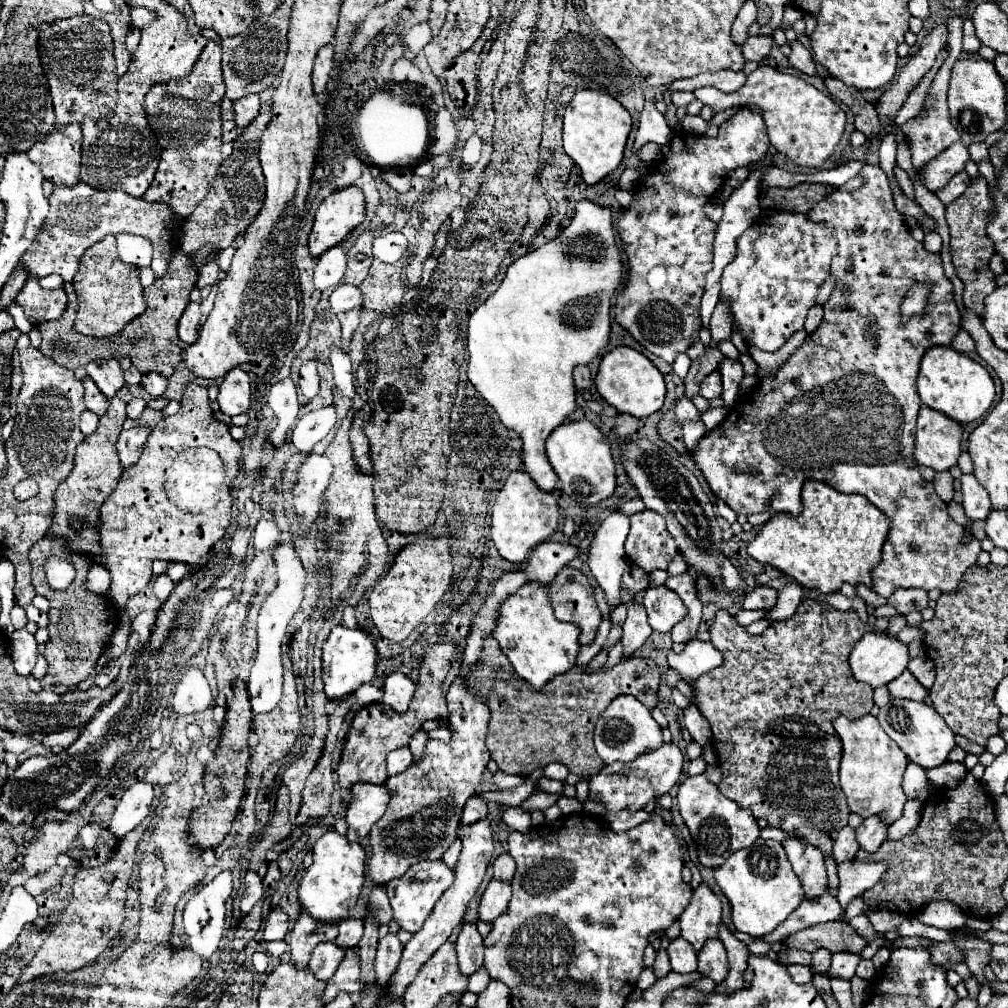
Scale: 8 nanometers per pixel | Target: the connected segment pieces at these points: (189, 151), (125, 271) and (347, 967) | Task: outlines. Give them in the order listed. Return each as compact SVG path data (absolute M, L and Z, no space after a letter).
M211 42L199 56L197 64L193 66L193 72L185 80L175 80L167 84L153 86L145 98L145 110L149 124L157 136L157 142L161 146L161 162L155 174L155 180L151 188L143 194L147 202L163 202L171 208L173 216L177 220L185 220L195 206L207 196L217 170L221 166L221 110L219 102L225 96L225 82L221 76L221 42Z
M107 236L101 242L87 248L83 260L79 262L79 272L73 280L77 294L77 316L75 316L75 332L93 336L93 338L109 338L123 330L127 322L141 316L145 312L143 286L139 282L139 268L123 264L117 256L115 236Z
M347 950L343 962L339 964L337 972L327 980L327 990L325 990L325 1002L335 1000L339 992L347 994L359 994L363 990L363 978L361 978L361 960L355 950Z

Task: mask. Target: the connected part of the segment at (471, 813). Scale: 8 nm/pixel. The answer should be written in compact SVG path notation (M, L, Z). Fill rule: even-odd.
M477 794L471 796L463 808L461 824L473 824L477 820L483 820L487 816L487 802L481 800Z

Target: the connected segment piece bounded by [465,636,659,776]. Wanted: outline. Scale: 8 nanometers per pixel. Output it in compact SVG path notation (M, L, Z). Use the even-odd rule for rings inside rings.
M485 636L479 660L465 672L465 686L489 706L491 720L487 748L503 772L529 774L535 768L561 762L571 774L593 776L605 766L593 746L593 728L597 718L607 704L621 694L631 694L647 708L655 708L658 704L659 668L649 658L629 658L611 670L601 668L593 674L575 666L571 672L555 676L541 690L535 690L527 682L519 680L497 640Z

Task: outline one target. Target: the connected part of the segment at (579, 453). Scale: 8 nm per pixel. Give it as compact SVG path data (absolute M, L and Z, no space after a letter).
M565 422L547 438L547 458L559 476L559 488L579 504L599 504L615 492L615 462L609 440L593 422Z

